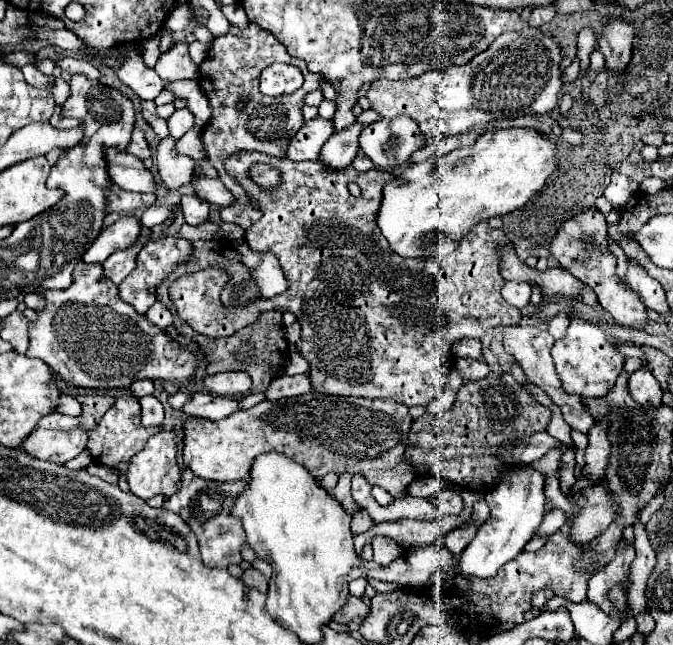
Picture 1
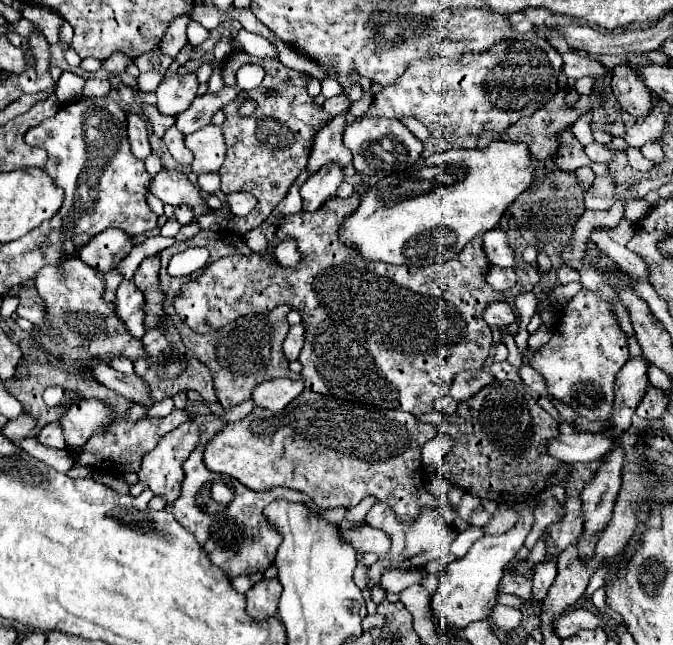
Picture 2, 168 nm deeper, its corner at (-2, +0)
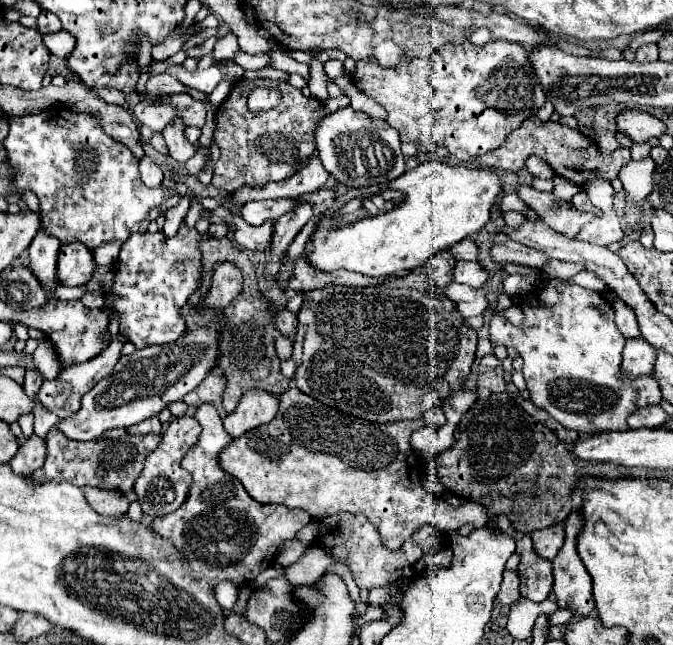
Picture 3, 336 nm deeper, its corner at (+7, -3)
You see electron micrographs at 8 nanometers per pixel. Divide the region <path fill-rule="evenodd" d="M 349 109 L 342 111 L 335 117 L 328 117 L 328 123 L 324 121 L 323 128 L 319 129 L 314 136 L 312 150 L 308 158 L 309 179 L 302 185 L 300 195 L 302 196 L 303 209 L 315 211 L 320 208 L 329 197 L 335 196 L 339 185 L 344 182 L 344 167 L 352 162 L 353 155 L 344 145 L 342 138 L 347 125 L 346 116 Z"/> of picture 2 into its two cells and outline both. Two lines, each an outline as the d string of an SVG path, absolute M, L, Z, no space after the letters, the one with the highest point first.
M346 109L335 117L328 117L328 123L324 121L323 128L314 136L307 164L310 175L327 163L334 162L344 168L352 162L353 155L342 141L348 113Z
M334 162L321 165L300 189L303 209L315 211L320 208L329 197L335 196L336 189L344 181L344 169L340 165Z

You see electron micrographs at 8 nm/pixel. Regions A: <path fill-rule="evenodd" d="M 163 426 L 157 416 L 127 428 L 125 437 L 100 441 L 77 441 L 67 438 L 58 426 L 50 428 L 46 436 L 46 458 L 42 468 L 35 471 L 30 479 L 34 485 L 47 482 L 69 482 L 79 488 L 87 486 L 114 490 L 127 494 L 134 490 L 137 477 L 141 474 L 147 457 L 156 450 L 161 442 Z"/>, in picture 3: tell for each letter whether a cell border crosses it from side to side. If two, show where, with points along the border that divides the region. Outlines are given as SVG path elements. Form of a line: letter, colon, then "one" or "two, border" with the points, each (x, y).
A: two, border (127, 435), (143, 435), (159, 435)

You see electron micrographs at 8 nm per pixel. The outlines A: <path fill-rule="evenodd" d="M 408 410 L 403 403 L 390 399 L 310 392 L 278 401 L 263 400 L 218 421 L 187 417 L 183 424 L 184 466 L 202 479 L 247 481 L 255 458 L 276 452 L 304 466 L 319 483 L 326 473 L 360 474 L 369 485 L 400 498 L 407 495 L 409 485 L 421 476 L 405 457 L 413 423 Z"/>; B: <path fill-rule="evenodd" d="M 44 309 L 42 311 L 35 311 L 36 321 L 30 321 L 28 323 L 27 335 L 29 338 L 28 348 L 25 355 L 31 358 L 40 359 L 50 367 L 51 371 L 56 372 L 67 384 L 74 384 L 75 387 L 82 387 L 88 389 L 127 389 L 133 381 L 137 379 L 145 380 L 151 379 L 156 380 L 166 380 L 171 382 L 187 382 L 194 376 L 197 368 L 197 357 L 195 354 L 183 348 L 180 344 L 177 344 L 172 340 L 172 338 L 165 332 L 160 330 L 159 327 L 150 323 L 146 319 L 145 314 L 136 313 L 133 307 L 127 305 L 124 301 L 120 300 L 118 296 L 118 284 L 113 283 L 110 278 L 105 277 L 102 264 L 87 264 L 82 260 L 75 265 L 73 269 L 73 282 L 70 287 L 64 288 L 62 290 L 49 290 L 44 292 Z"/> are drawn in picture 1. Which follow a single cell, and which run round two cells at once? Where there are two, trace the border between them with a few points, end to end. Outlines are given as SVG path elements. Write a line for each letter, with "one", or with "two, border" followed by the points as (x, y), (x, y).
A: one
B: one

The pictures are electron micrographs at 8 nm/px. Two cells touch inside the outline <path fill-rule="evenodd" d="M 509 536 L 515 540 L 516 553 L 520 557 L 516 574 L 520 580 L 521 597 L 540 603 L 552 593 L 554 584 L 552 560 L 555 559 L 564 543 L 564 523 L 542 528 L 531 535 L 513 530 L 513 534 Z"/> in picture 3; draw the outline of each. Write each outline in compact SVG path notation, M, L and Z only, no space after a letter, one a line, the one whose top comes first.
M564 523L534 531L530 537L536 556L548 561L554 560L563 546L564 536Z
M513 530L509 536L515 540L516 553L520 557L516 574L520 580L521 597L540 603L552 593L552 561L536 556L530 535Z

